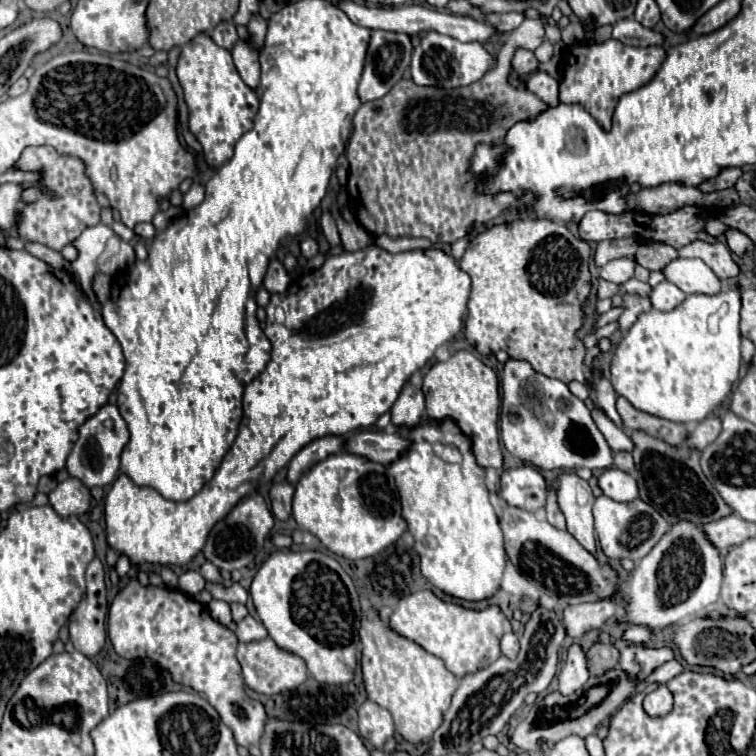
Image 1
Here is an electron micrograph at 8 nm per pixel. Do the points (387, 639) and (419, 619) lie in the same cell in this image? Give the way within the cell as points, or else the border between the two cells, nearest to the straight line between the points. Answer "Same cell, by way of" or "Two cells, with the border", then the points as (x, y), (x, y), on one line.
Two cells, with the border (386, 621), (393, 632), (416, 642), (421, 648), (433, 654), (433, 656), (443, 660), (447, 670), (460, 679)

